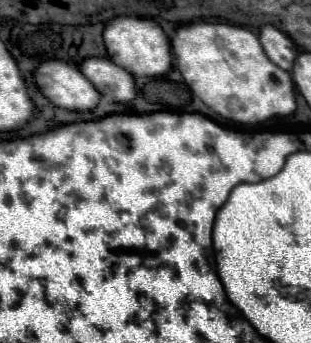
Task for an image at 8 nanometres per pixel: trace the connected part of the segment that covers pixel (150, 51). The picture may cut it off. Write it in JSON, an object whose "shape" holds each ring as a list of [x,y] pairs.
{"shape":[[[115,17],[103,31],[107,55],[119,67],[125,67],[137,77],[157,77],[171,69],[171,47],[169,37],[153,19],[141,17]]]}

